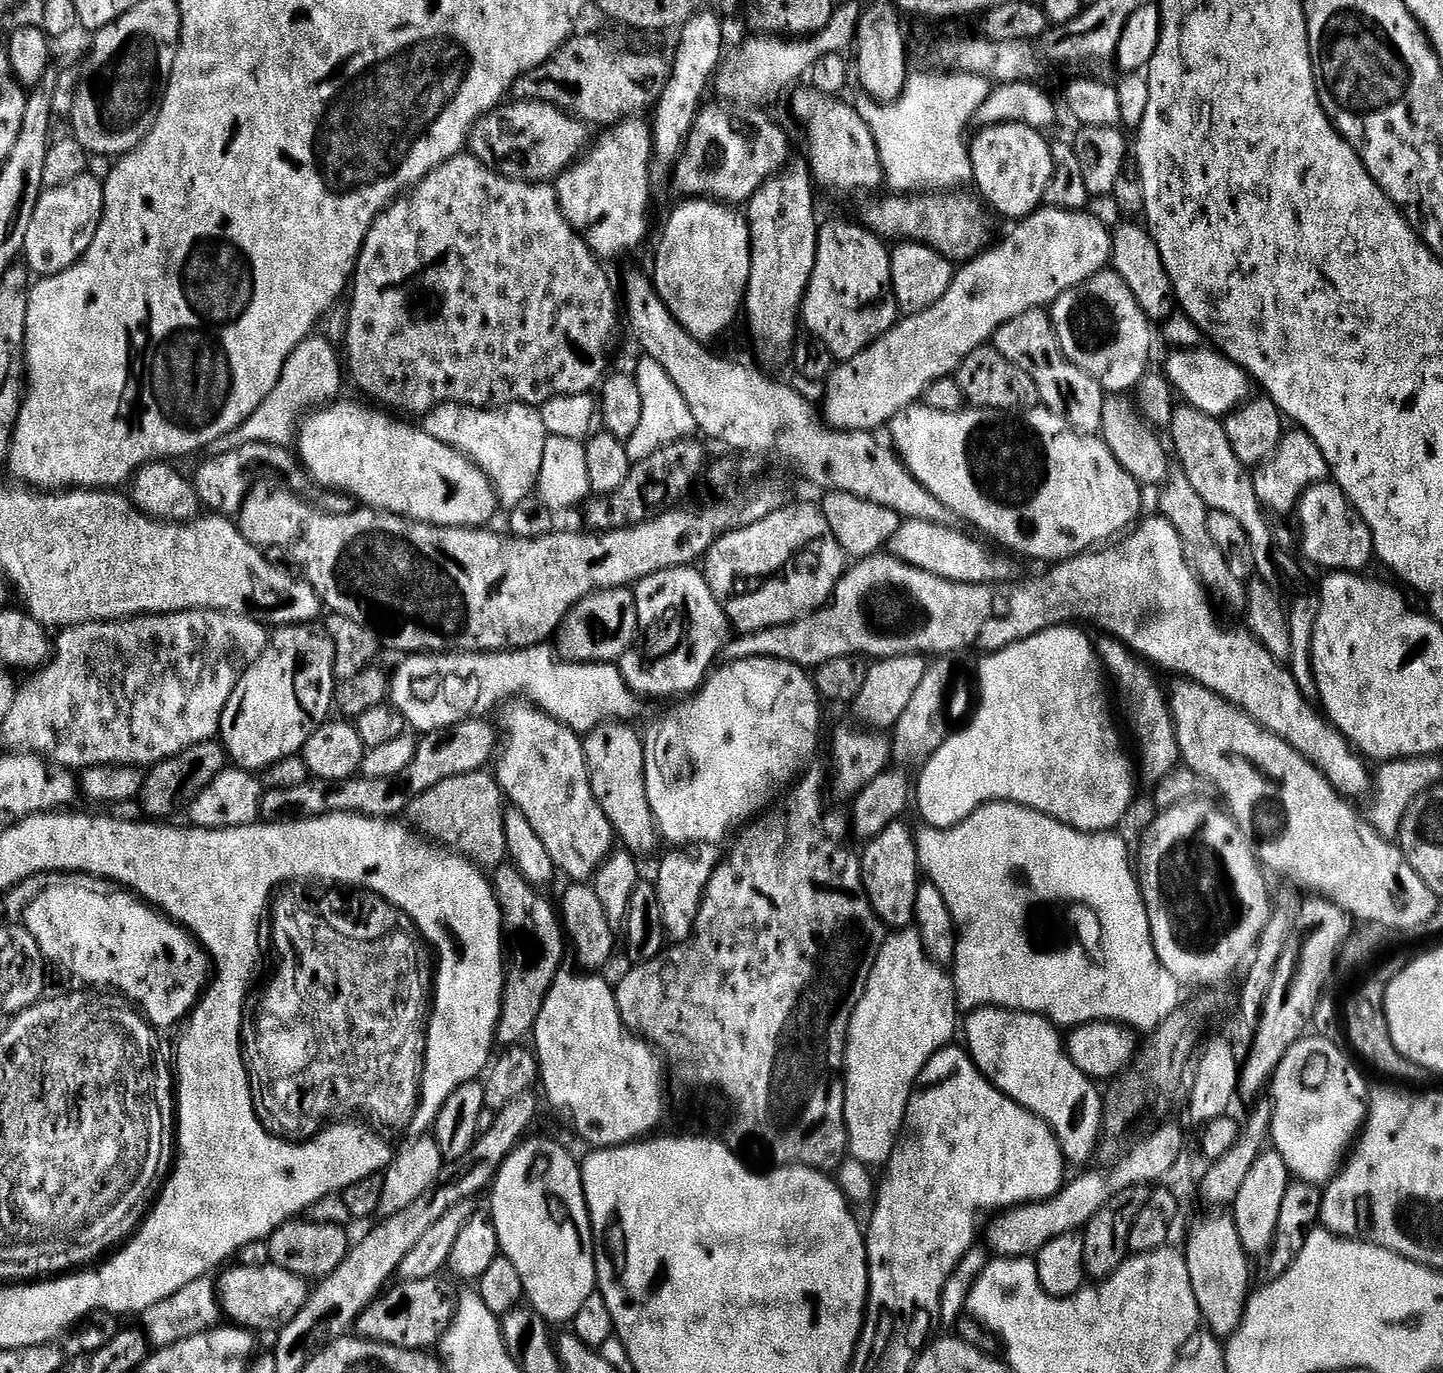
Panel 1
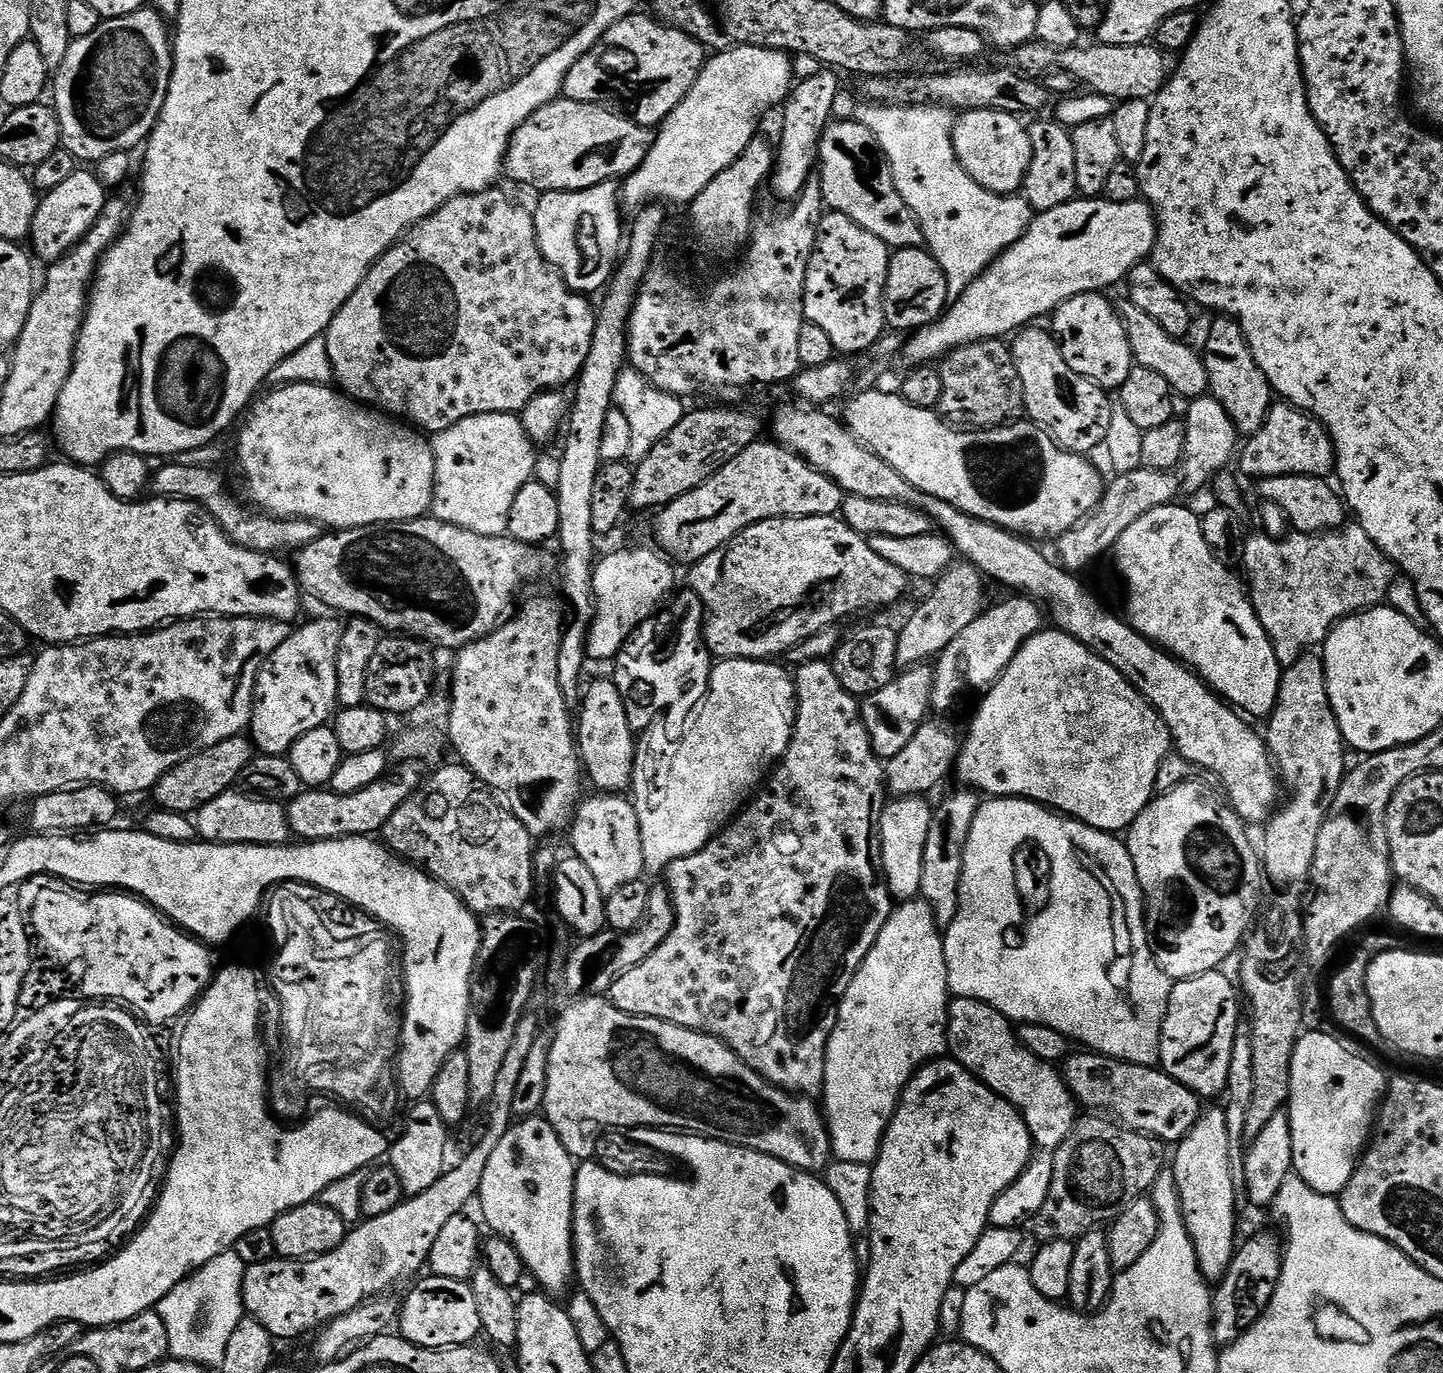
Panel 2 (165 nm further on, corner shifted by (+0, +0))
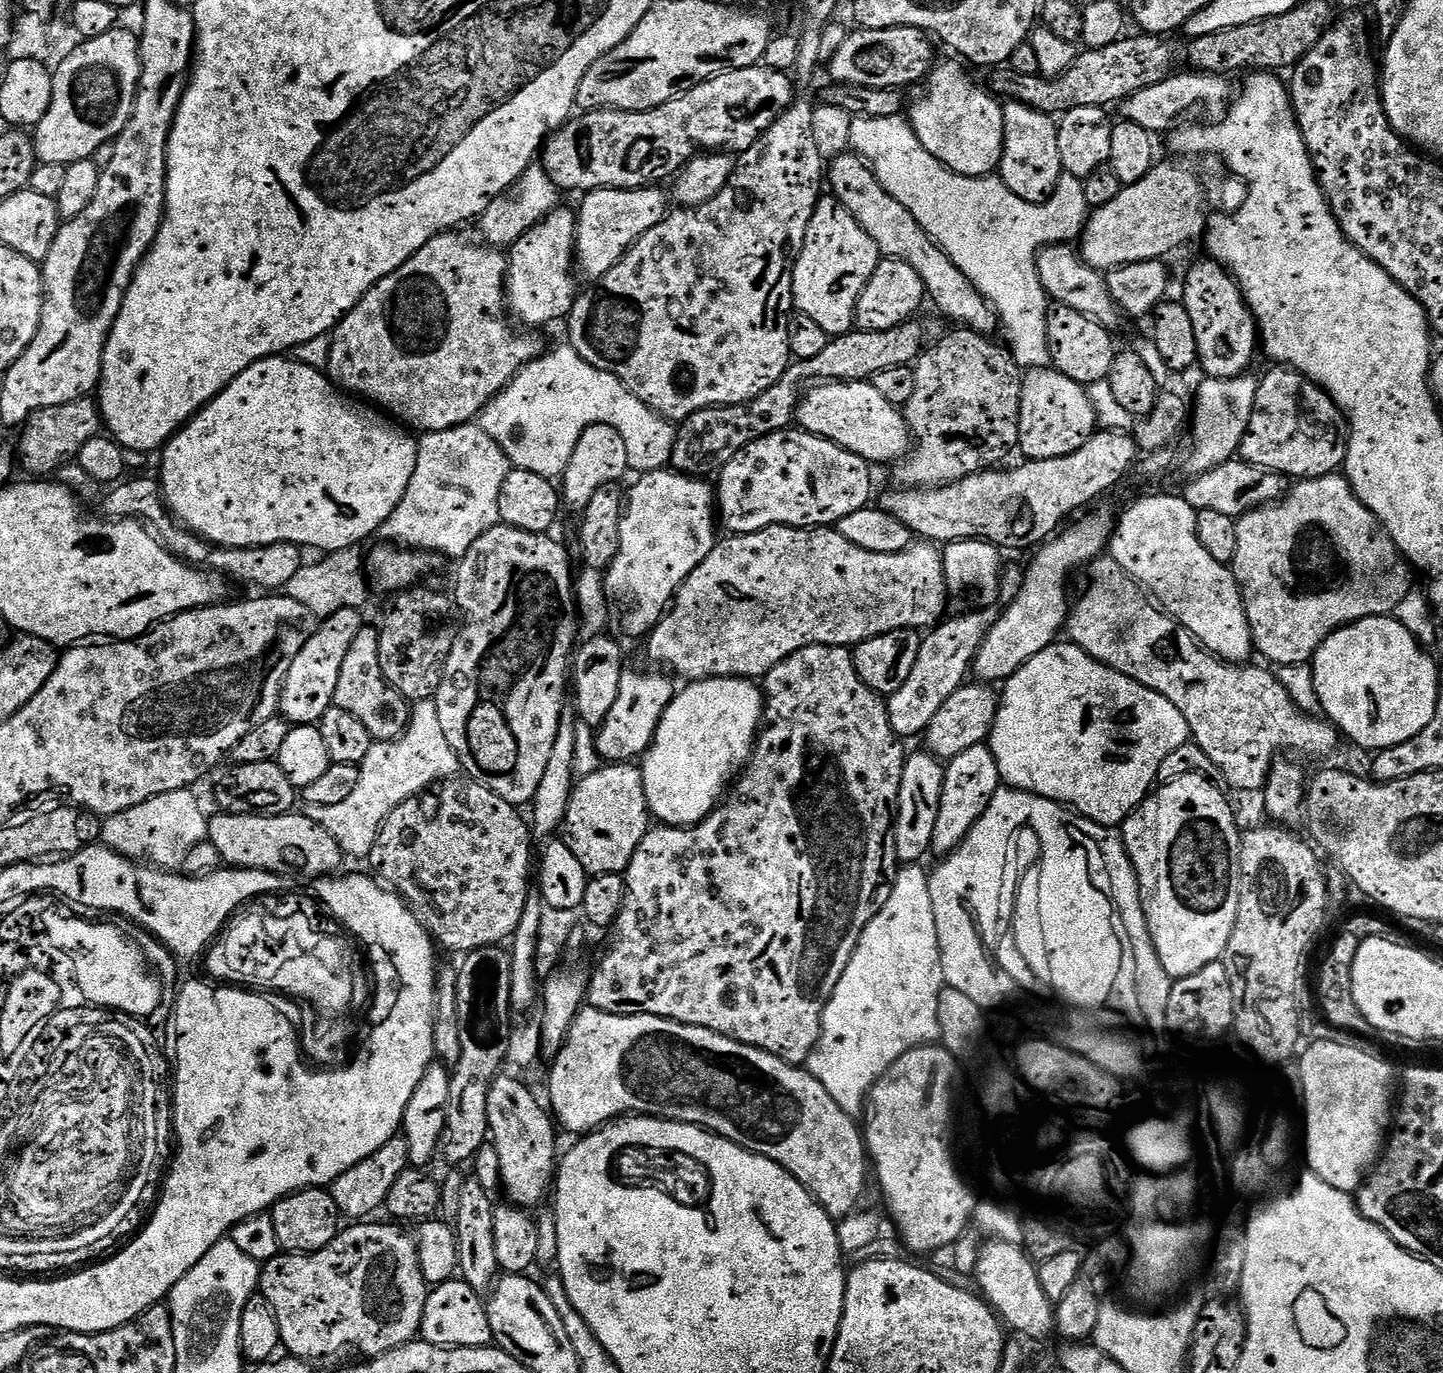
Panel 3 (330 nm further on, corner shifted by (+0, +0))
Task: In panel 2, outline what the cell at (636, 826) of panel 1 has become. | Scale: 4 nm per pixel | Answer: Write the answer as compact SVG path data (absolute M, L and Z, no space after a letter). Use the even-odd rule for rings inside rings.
M615 679L596 680L587 685L578 705L580 720L575 721L574 735L580 750L583 771L592 779L593 789L604 794L624 794L631 789L634 762L636 761L637 737L630 726L622 694Z

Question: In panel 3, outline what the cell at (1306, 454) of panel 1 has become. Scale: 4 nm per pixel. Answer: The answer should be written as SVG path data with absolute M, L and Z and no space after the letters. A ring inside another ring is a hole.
M1272 366L1265 376L1259 377L1253 417L1241 442L1239 455L1254 466L1281 472L1283 476L1297 481L1313 480L1319 476L1331 476L1343 469L1344 460L1348 457L1348 433L1348 421L1344 413L1324 389L1293 368Z

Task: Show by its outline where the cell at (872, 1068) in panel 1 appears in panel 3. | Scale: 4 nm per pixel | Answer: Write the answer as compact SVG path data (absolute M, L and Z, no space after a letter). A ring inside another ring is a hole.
M919 863L905 864L897 871L896 879L892 882L890 898L886 898L886 906L882 906L882 910L878 910L878 914L874 914L872 921L862 930L862 934L858 938L858 946L854 950L842 978L838 978L838 986L834 986L834 994L824 1006L824 1015L820 1017L820 1037L814 1046L814 1050L808 1055L807 1072L815 1080L822 1082L822 1086L826 1086L826 1094L830 1094L830 1098L834 1098L834 1102L838 1102L838 1106L842 1106L842 1110L846 1110L846 1114L853 1118L859 1117L863 1113L868 1092L876 1085L878 1078L882 1078L882 1074L886 1074L886 1070L895 1060L902 1058L902 1054L925 1044L936 1044L940 1038L938 998L940 991L946 985L944 983L944 971L940 965L938 926L934 922L934 902L930 902L930 890L928 889L929 873L923 872L920 867Z

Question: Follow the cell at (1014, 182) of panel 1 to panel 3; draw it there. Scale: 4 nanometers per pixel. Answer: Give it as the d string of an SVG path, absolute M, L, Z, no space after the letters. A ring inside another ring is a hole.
M937 63L927 77L928 89L924 97L912 108L910 123L914 134L918 134L918 142L922 142L922 146L951 172L957 172L959 176L990 176L999 169L1004 153L1004 110L1001 101L987 87L979 88L967 72L969 69L960 64Z

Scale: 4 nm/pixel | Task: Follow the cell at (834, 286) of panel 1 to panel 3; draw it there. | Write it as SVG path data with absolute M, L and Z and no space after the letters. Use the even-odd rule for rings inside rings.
M831 194L821 195L810 226L806 230L804 248L792 271L792 303L795 311L806 314L826 330L828 337L843 336L853 331L858 298L870 282L882 257L874 238L858 226L854 214Z

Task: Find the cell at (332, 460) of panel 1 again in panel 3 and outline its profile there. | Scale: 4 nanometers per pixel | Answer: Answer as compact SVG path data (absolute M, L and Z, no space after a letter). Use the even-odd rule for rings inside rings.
M283 355L267 356L264 360L254 362L246 370L242 370L242 374L238 374L238 378L230 382L230 386L222 389L164 445L158 483L161 492L164 493L164 503L168 505L173 517L187 531L193 532L195 536L201 536L215 547L261 548L271 544L298 544L304 550L317 548L320 551L317 553L331 554L347 548L356 548L363 540L370 539L372 535L375 537L386 522L386 518L394 514L398 502L402 502L406 494L406 486L410 486L410 478L414 478L414 466L418 462L417 441L414 436L412 440L411 435L413 436L411 431L405 430L375 407L349 398L321 369L311 368Z

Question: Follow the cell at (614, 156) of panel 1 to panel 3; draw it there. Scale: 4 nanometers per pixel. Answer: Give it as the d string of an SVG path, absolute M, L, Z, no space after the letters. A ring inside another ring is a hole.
M558 206L542 222L522 234L507 253L506 307L517 321L529 324L532 330L540 330L536 328L555 320L563 321L576 304L578 287L572 268L574 272L577 213L564 207Z

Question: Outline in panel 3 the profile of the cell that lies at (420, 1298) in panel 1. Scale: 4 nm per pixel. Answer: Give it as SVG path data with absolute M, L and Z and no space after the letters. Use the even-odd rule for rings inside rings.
M453 1278L435 1285L422 1310L419 1339L439 1348L486 1348L493 1343L490 1318L481 1293L475 1292L465 1280Z

